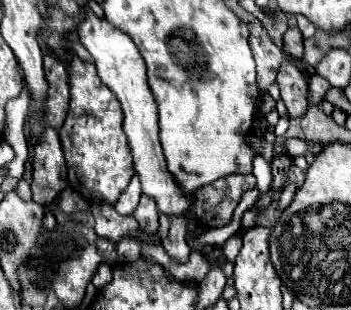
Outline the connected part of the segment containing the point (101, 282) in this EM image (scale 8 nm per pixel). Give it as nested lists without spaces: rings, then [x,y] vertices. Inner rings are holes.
[[[104,263],[98,267],[98,270],[94,274],[92,284],[94,284],[96,288],[102,288],[102,286],[106,286],[110,280],[112,280],[112,267]]]

